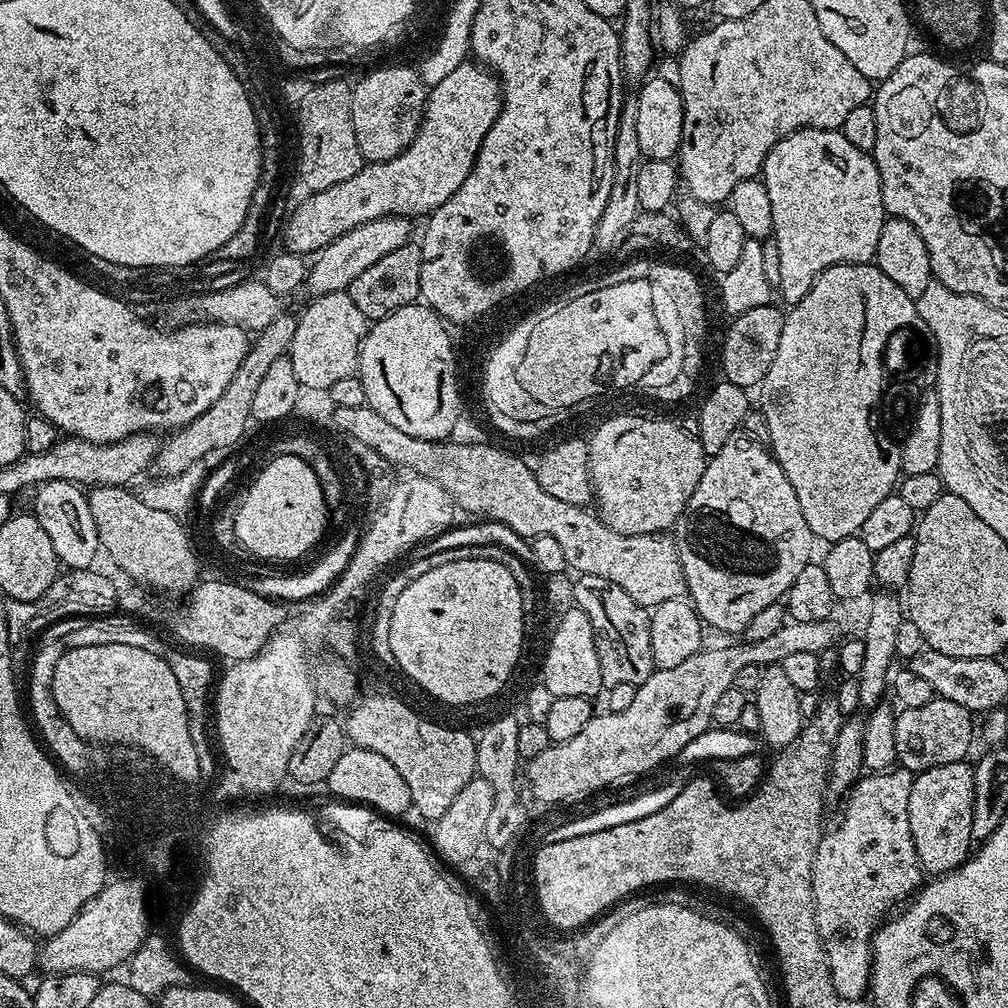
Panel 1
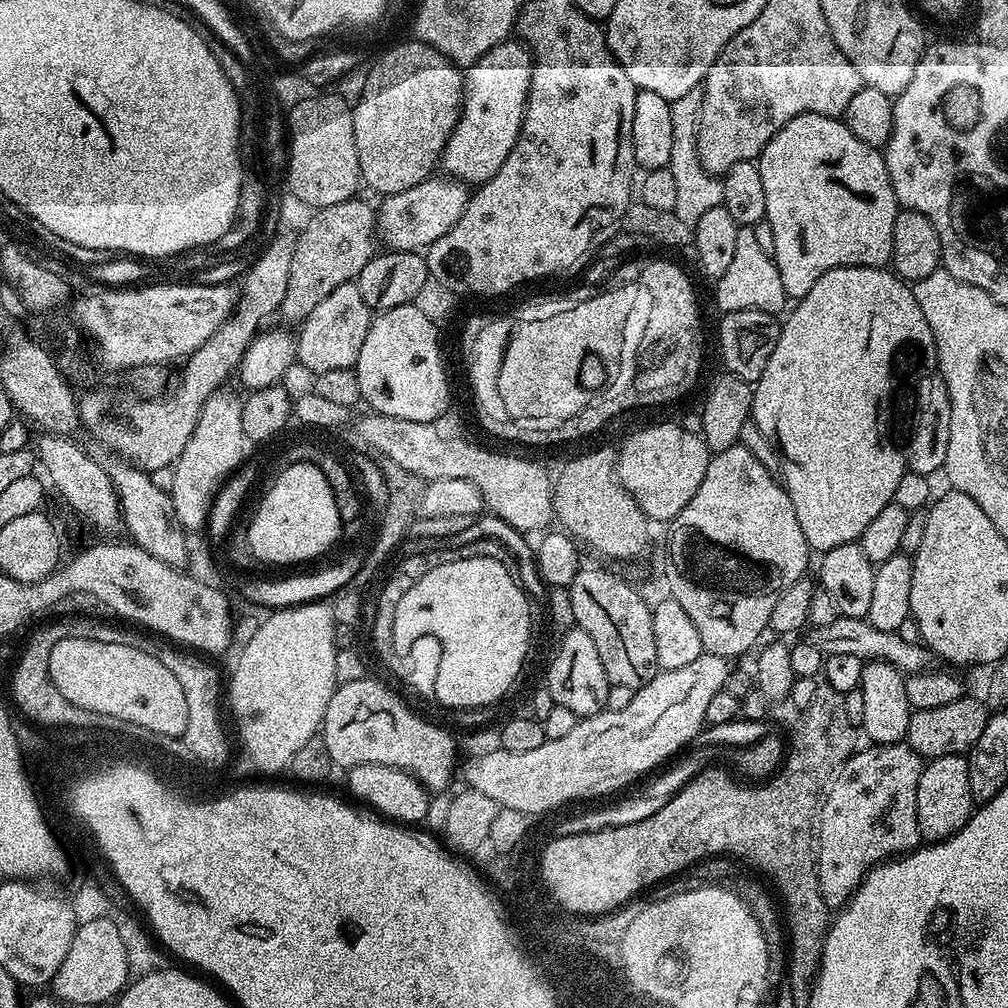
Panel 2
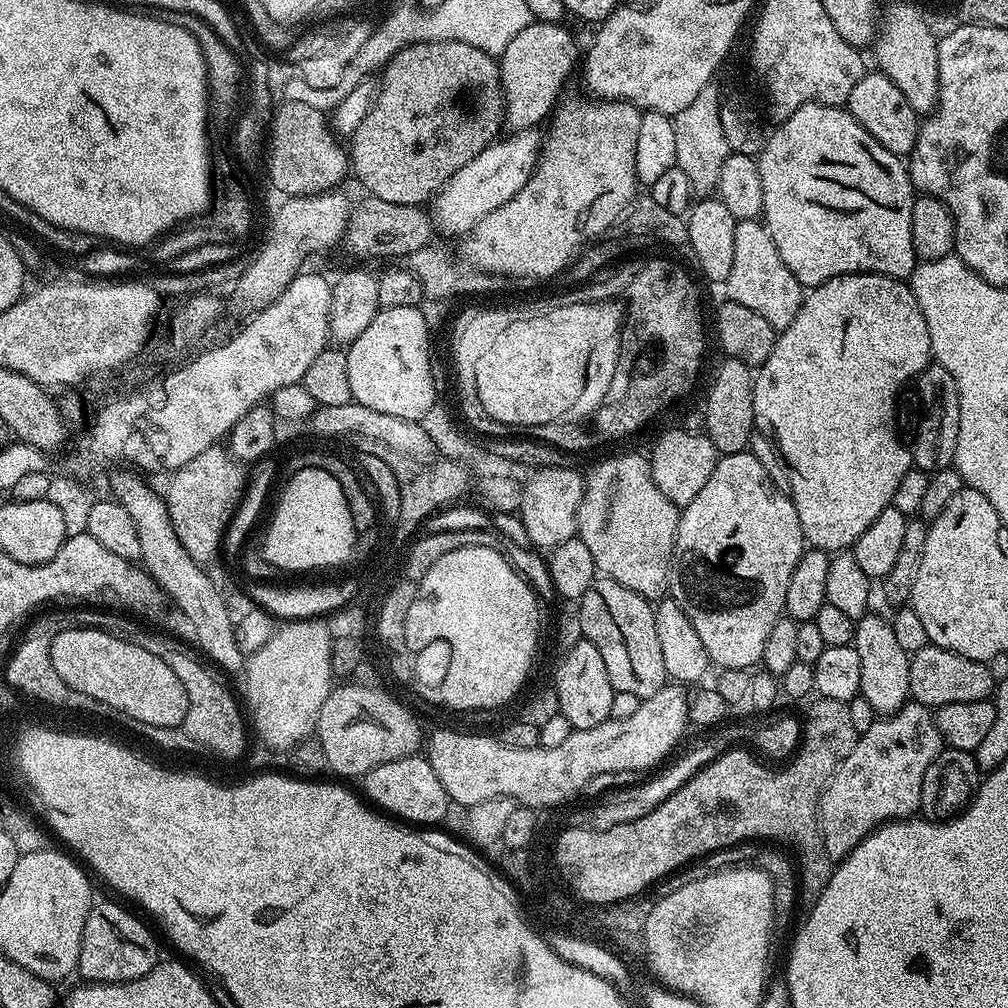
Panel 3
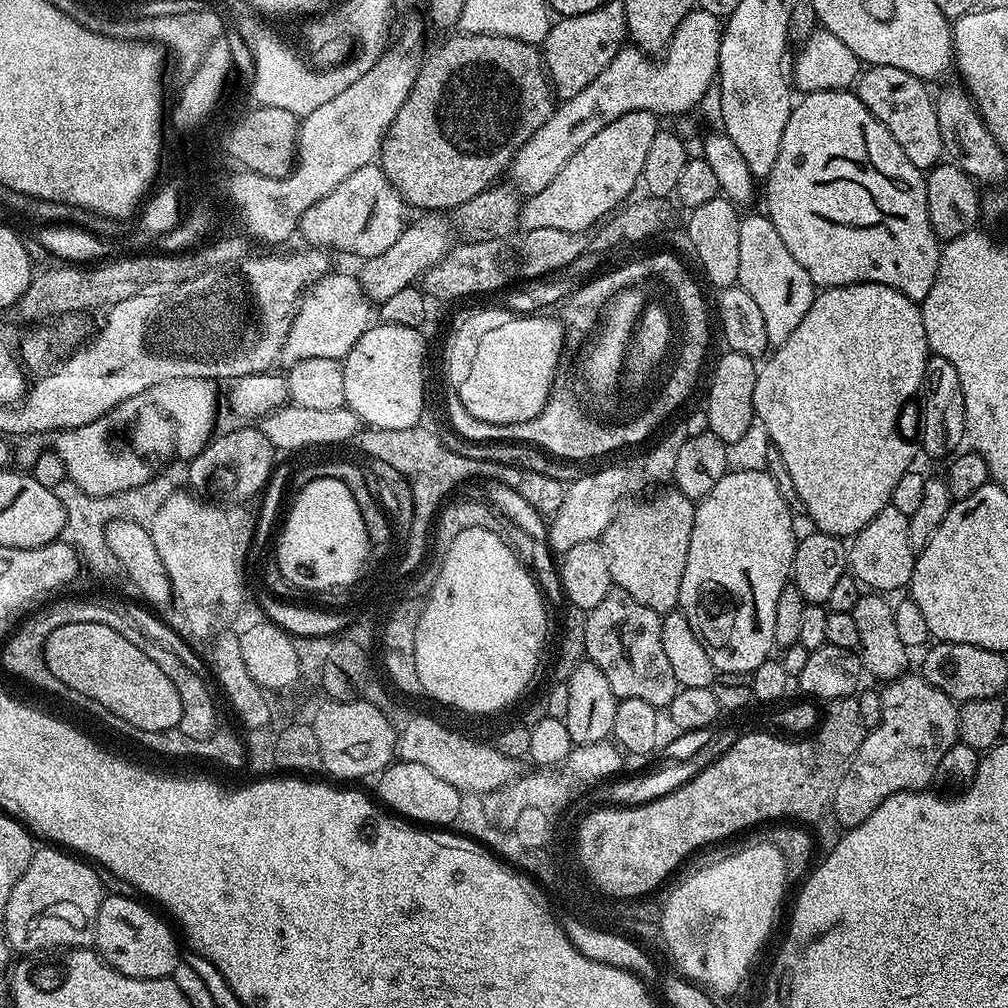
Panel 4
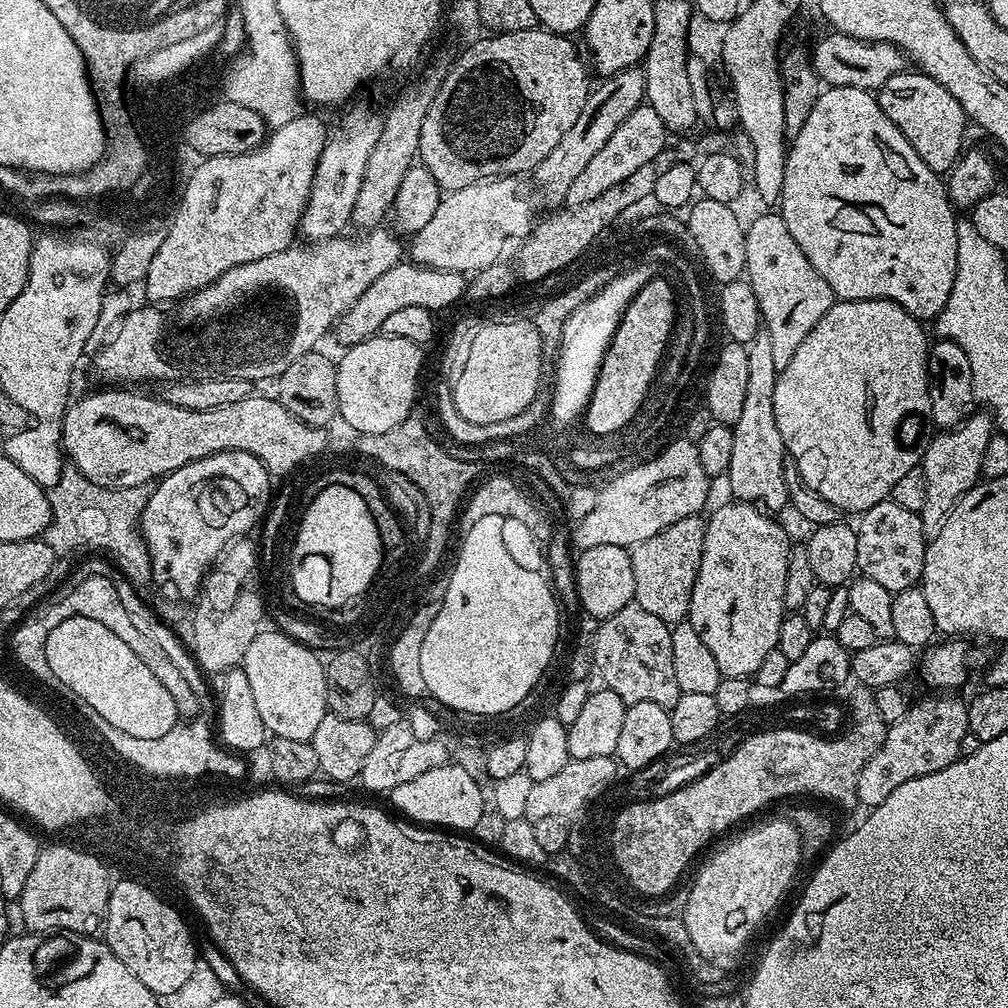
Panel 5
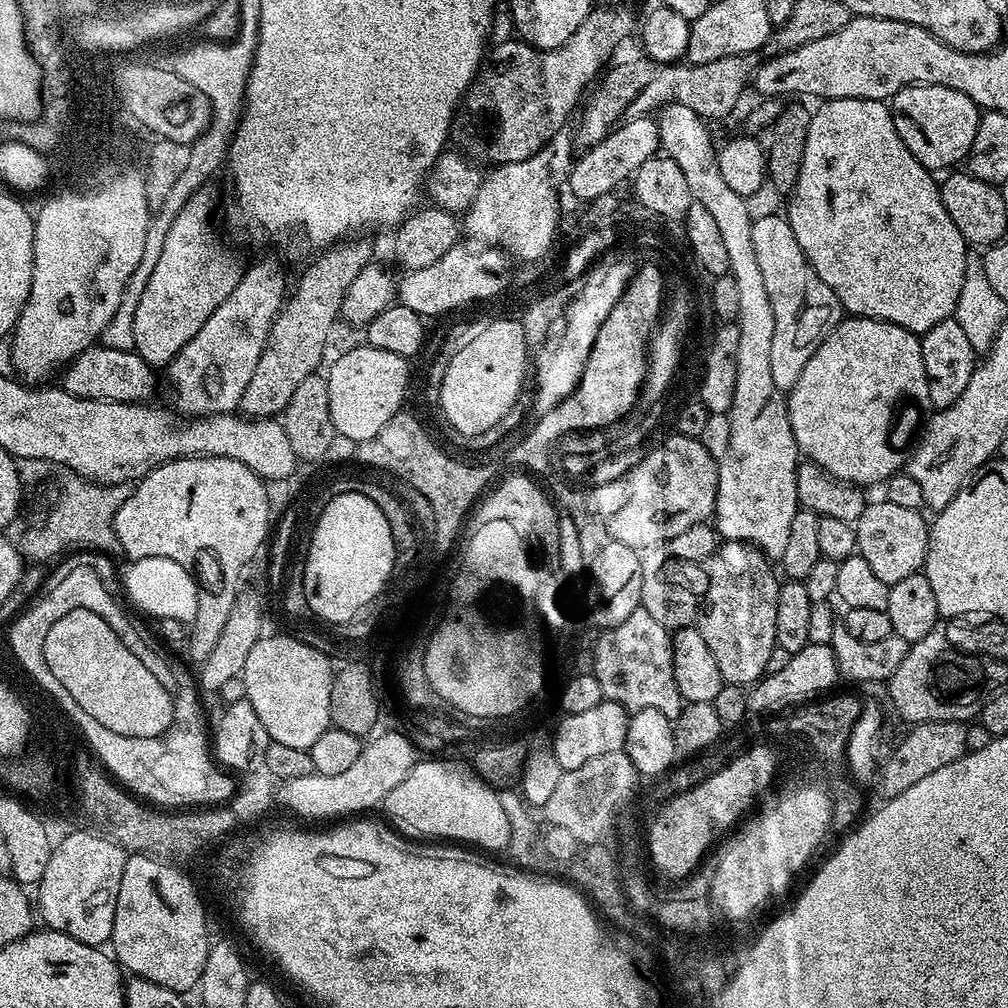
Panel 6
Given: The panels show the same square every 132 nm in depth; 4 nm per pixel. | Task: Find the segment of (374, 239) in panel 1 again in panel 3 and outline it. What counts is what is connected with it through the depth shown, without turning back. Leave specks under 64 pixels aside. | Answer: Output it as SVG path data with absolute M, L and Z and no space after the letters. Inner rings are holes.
M527 128L521 132L505 135L497 139L478 158L470 158L458 174L454 174L430 201L432 227L437 233L463 237L472 231L486 214L494 214L498 206L506 206L522 186L531 178L536 162L542 151L542 136L536 128Z

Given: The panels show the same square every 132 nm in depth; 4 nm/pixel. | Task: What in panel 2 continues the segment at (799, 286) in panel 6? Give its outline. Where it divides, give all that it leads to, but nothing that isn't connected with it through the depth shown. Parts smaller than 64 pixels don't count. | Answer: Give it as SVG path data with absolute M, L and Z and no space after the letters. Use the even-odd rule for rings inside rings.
M741 226L734 249L734 259L731 260L726 274L722 274L716 281L716 304L721 313L737 312L738 310L762 310L773 314L785 311L784 287L782 274L778 274L778 266L772 259L772 253L760 241L757 229L752 226Z

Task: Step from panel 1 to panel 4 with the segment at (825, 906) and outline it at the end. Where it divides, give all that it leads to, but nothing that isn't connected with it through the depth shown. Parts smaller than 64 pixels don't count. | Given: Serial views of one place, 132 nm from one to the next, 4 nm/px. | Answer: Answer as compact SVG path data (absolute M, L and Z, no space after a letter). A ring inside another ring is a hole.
M905 674L896 680L887 681L879 689L882 718L878 726L865 735L862 746L852 755L852 760L845 768L844 773L836 781L834 794L834 810L841 829L847 830L858 827L886 798L899 792L918 792L929 787L932 779L937 779L942 762L942 754L950 750L950 746L958 743L958 714L960 713L957 701L951 700L938 686L930 686L923 675Z

